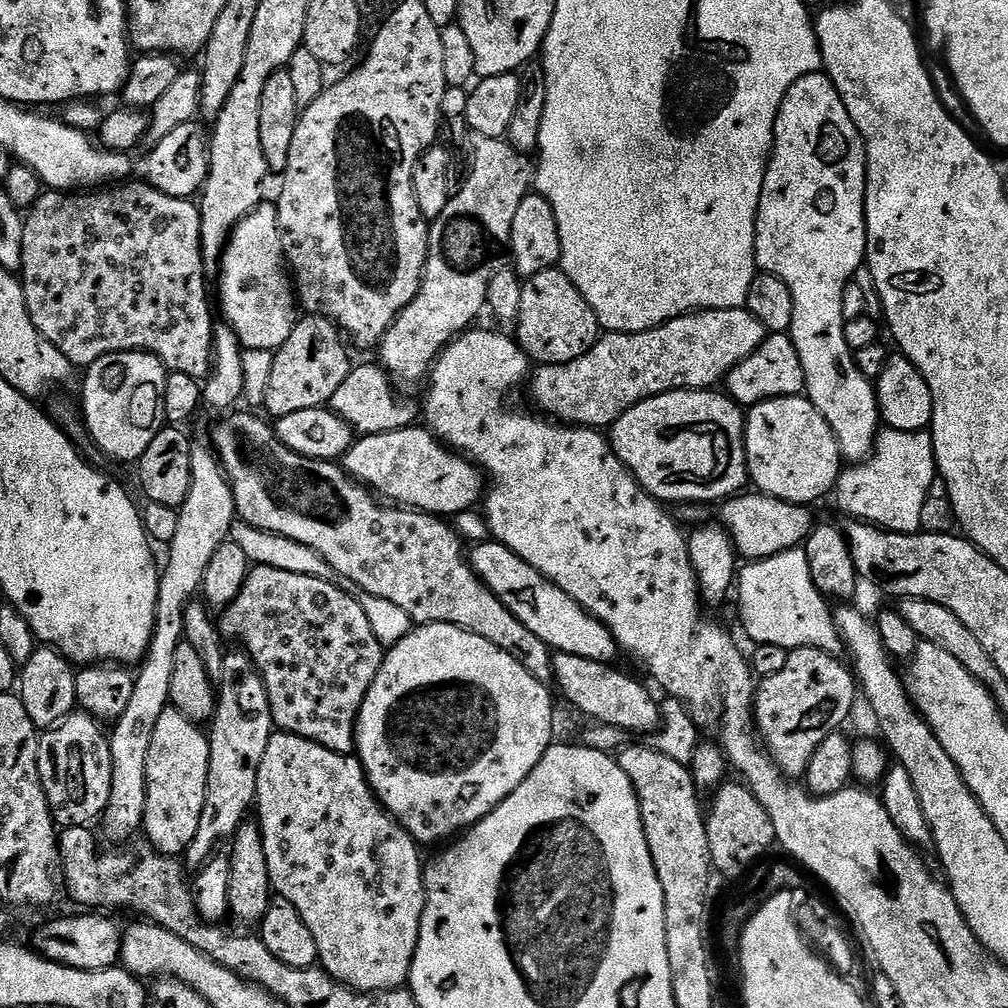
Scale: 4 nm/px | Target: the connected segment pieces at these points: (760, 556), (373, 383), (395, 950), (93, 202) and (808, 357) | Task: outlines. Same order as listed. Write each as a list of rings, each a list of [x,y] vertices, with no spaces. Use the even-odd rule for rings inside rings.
[[[737,494],[723,501],[721,508],[724,509],[721,510],[719,519],[722,521],[722,527],[732,535],[736,551],[745,561],[765,560],[779,552],[799,548],[812,533],[814,519],[812,520],[811,507],[791,504],[763,494],[744,495]]]
[[[379,363],[360,364],[353,367],[352,373],[338,386],[330,405],[333,412],[338,413],[349,426],[353,433],[373,436],[383,432],[393,432],[399,428],[410,428],[417,423],[418,408],[407,404],[396,397],[394,381]],[[417,416],[417,420],[416,420]]]
[[[273,731],[270,742],[266,746],[266,754],[262,757],[262,766],[258,766],[258,786],[256,787],[255,815],[258,817],[262,842],[266,850],[266,866],[268,877],[272,883],[273,893],[279,899],[290,902],[298,914],[302,914],[302,922],[310,926],[310,934],[314,934],[314,942],[318,946],[318,964],[325,972],[329,972],[340,984],[355,988],[357,992],[395,992],[409,983],[412,974],[414,954],[418,950],[418,934],[424,913],[424,870],[420,864],[421,845],[410,833],[395,820],[380,804],[379,798],[372,792],[368,779],[359,759],[355,755],[343,756],[334,750],[326,750],[326,746],[318,746],[301,736],[289,732]]]
[[[124,182],[119,186],[105,187],[103,190],[88,190],[83,194],[48,190],[27,209],[22,234],[22,266],[18,273],[26,294],[26,310],[30,310],[34,326],[38,326],[38,334],[42,334],[42,338],[49,340],[54,346],[58,346],[58,350],[62,350],[62,354],[66,354],[68,361],[77,369],[87,369],[88,365],[98,362],[98,358],[106,354],[153,352],[169,372],[190,374],[190,378],[203,382],[212,371],[214,323],[212,324],[212,308],[208,305],[208,288],[204,285],[206,269],[204,251],[200,245],[202,226],[199,207],[191,199],[162,194],[162,190],[152,188],[146,182],[132,183]]]
[[[823,71],[811,72],[802,78],[798,78],[798,82],[794,82],[794,86],[790,86],[774,126],[772,150],[768,157],[768,169],[766,170],[766,178],[762,182],[762,198],[758,202],[758,214],[756,215],[756,267],[760,272],[768,272],[772,276],[782,278],[782,282],[786,282],[786,286],[790,286],[790,294],[794,294],[794,322],[790,329],[790,335],[804,371],[804,392],[807,399],[812,401],[812,405],[820,411],[822,418],[826,418],[830,430],[834,430],[836,441],[840,447],[840,455],[848,462],[863,462],[872,455],[872,445],[876,443],[876,433],[882,424],[873,381],[864,376],[862,370],[858,370],[856,357],[846,346],[845,319],[842,314],[842,294],[846,290],[846,286],[853,283],[855,276],[852,275],[859,268],[861,271],[868,251],[866,214],[864,213],[867,173],[868,159],[864,149],[864,140],[858,134],[858,126],[854,126],[834,82]]]

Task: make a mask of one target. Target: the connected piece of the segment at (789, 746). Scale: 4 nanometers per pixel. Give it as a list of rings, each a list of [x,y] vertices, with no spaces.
[[[793,648],[789,651],[786,658],[786,667],[778,670],[778,674],[770,674],[763,677],[756,685],[756,703],[754,711],[756,713],[756,730],[759,739],[762,741],[763,747],[772,755],[772,760],[780,767],[781,772],[789,778],[803,777],[804,771],[810,766],[810,758],[814,758],[814,750],[818,750],[818,746],[822,746],[822,741],[832,732],[839,732],[845,726],[844,719],[852,712],[852,707],[856,704],[856,696],[858,700],[858,681],[854,675],[853,669],[847,663],[843,664],[843,659],[831,656],[828,652],[823,652],[817,648]]]

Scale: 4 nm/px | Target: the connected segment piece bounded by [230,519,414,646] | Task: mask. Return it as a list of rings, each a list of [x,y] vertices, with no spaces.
[[[237,519],[236,523],[232,525],[230,540],[237,543],[239,549],[246,554],[249,565],[274,566],[278,570],[286,570],[290,574],[306,574],[310,578],[322,578],[326,582],[338,586],[338,590],[353,596],[362,606],[362,610],[366,610],[366,618],[370,618],[370,627],[374,629],[374,638],[378,638],[378,642],[382,645],[391,646],[402,642],[402,638],[406,638],[406,634],[414,627],[410,614],[406,614],[406,610],[394,606],[394,602],[386,602],[386,598],[378,598],[378,594],[370,594],[366,590],[362,590],[362,586],[350,582],[350,578],[346,578],[346,574],[338,574],[338,570],[334,570],[334,566],[330,566],[330,562],[326,562],[326,558],[322,558],[314,550],[310,550],[310,546],[302,546],[302,542],[294,542],[282,534],[263,532],[241,519]]]

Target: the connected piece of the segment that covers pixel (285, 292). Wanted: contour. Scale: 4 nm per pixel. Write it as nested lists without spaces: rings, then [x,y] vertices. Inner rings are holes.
[[[260,203],[232,231],[220,257],[219,272],[223,323],[234,330],[241,348],[275,353],[290,338],[298,319],[298,297],[286,267],[275,203]]]

